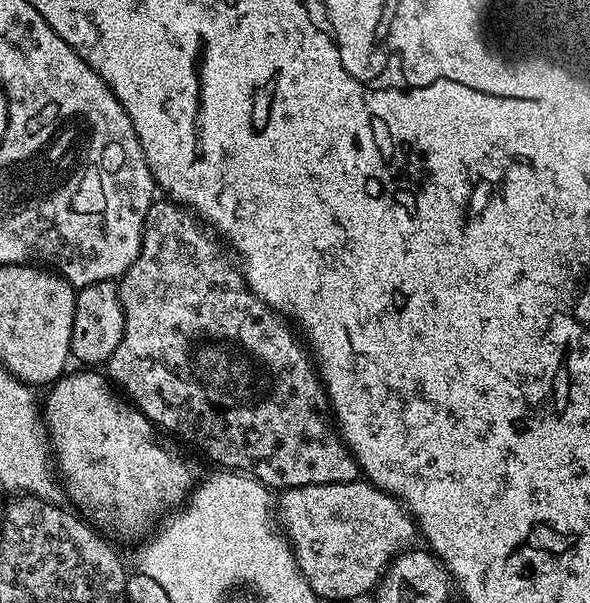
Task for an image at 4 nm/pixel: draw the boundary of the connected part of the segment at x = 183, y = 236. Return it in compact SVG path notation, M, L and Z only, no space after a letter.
M155 200L148 208L140 252L116 282L120 304L124 308L124 336L120 344L116 344L116 352L112 352L110 357L109 381L159 430L167 435L177 436L183 443L191 442L196 449L203 450L215 462L215 467L249 474L250 477L257 478L259 482L263 482L275 491L281 492L312 484L359 481L358 461L350 454L350 449L342 441L342 435L331 425L328 418L326 423L326 418L322 415L324 387L322 379L318 376L318 368L311 351L307 349L299 335L299 339L294 335L295 327L283 315L276 314L271 306L265 306L247 288L241 269L235 263L234 266L230 263L231 255L227 253L224 246L222 251L221 245L223 246L223 243L207 229L202 219L193 210L169 200Z

